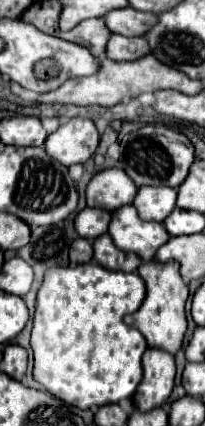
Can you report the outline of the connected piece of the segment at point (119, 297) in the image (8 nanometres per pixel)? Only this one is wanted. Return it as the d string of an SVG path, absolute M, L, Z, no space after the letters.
M97 262L47 270L45 280L37 292L37 308L31 330L31 348L35 356L33 378L53 396L82 410L131 398L143 376L141 356L147 350L147 342L137 328L123 322L123 316L135 312L141 306L143 298L145 282L137 272L113 272L99 266Z

